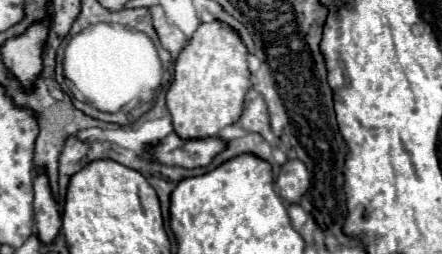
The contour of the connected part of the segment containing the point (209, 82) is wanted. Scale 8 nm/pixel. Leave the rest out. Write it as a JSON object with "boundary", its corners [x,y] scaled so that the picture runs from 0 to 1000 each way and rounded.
{"boundary":[[[500,79],[450,94],[396,236],[396,299],[378,354],[391,504],[414,551],[491,535],[495,512],[541,472],[550,378],[568,346],[559,220],[559,181],[532,110]]]}

